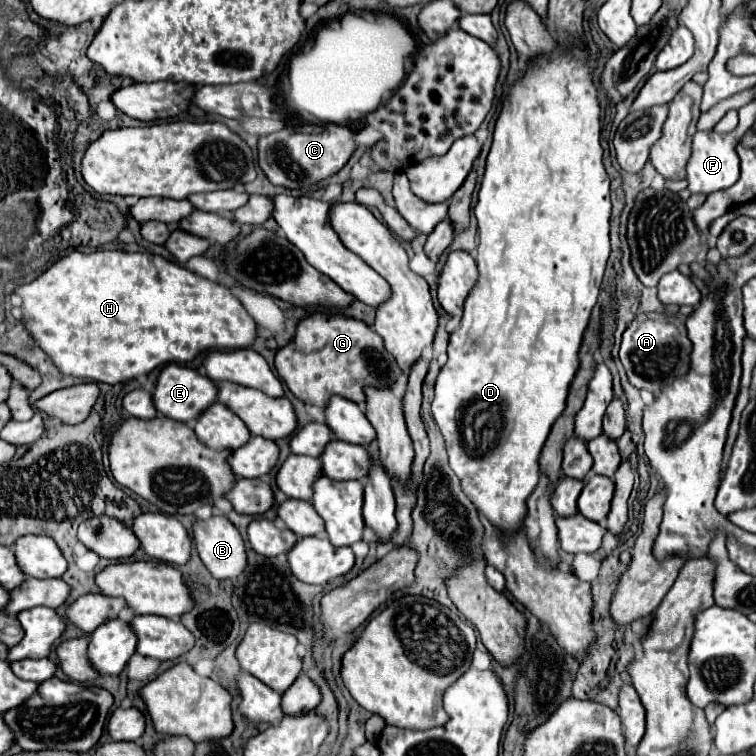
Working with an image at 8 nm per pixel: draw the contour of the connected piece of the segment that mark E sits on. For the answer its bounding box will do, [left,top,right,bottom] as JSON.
[153,363,217,421]

